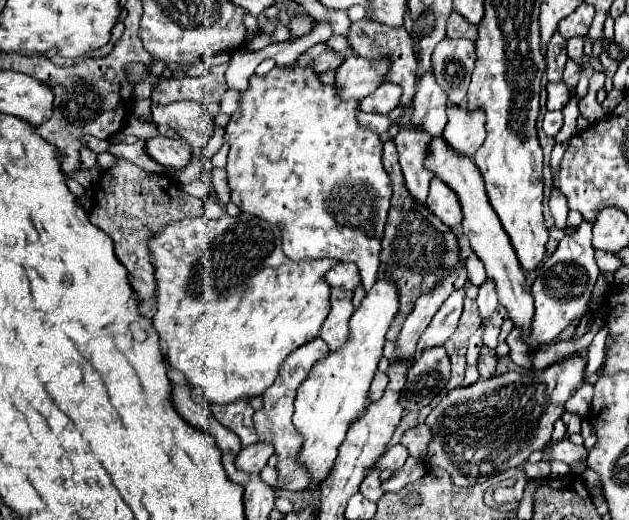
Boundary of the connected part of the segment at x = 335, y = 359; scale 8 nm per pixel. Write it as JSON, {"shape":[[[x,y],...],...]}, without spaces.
{"shape":[[[390,276],[378,278],[348,320],[350,334],[346,344],[340,346],[336,352],[328,352],[324,360],[318,360],[310,370],[306,382],[298,388],[294,400],[296,408],[294,426],[304,436],[304,446],[298,454],[298,462],[302,462],[312,476],[310,488],[316,488],[318,482],[322,482],[328,476],[350,424],[366,412],[370,394],[368,390],[378,370],[386,334],[396,312],[398,312],[396,282]]]}

